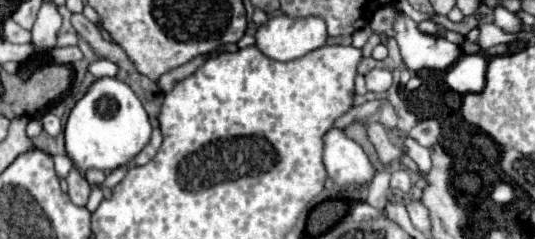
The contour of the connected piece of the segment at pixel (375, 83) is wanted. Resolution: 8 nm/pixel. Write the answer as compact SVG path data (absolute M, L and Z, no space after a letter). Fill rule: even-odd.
M373 68L371 72L365 74L365 80L367 80L367 90L369 92L387 92L391 82L393 82L393 76L389 70L383 70L383 68Z

